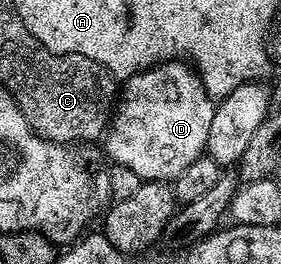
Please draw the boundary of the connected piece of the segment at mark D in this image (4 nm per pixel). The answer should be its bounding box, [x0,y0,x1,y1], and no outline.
[105,62,216,182]

